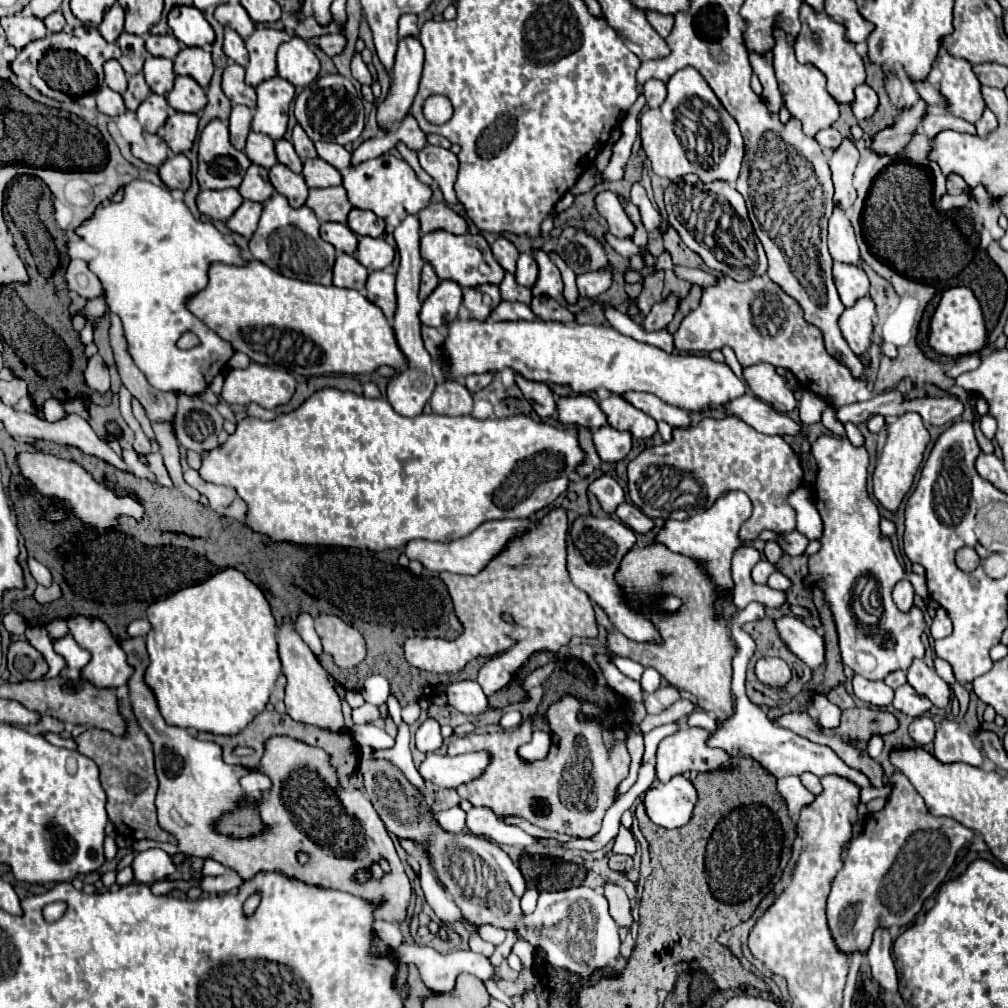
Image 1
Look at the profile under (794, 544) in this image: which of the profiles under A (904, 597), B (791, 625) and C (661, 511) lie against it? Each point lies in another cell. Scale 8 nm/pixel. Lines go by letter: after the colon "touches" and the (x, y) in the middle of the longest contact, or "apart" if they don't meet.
A: apart
B: apart
C: touches (774, 531)

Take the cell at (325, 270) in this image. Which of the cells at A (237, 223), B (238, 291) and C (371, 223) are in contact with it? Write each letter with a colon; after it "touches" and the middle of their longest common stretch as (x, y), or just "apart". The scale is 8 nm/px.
A: touches (258, 222)
B: touches (290, 276)
C: apart

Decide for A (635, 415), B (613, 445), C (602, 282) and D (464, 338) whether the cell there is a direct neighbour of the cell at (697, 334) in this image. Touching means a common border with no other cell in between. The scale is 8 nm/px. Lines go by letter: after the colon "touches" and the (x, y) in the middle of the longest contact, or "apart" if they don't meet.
A: apart
B: apart
C: apart
D: touches (682, 352)

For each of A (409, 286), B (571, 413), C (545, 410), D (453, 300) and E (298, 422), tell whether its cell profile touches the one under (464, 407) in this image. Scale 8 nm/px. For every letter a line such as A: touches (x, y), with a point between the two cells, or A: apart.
A: touches (431, 395)
B: apart
C: apart
D: apart
E: touches (448, 414)

